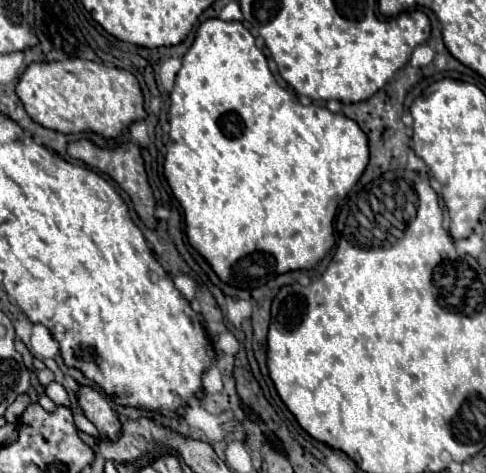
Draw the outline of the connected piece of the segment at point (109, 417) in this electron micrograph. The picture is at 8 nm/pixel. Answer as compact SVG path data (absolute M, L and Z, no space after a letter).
M82 386L78 392L78 404L82 406L86 418L98 428L102 436L106 436L112 442L120 438L122 424L112 406L108 404L108 400L104 400L96 390Z

